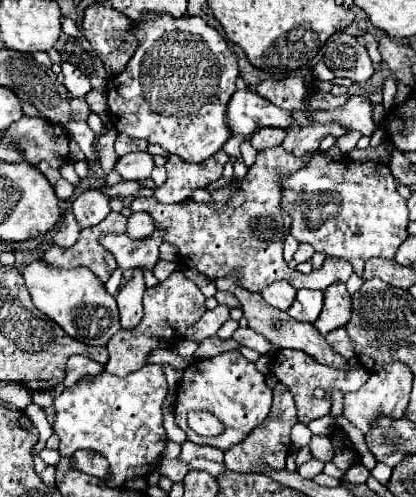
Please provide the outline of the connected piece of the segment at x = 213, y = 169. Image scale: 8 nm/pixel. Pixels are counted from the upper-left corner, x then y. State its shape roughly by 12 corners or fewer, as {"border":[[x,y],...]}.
{"border":[[178,155],[166,163],[168,179],[154,191],[160,203],[180,203],[206,177],[218,179],[226,157],[186,163]]}

